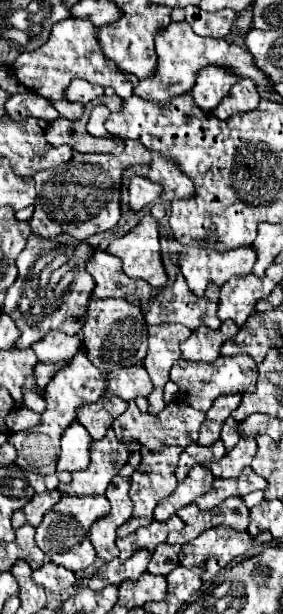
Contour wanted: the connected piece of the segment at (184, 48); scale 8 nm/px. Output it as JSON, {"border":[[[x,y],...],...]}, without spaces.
{"border":[[[186,20],[182,22],[170,22],[168,28],[160,30],[156,34],[156,56],[158,56],[158,68],[154,72],[152,78],[142,78],[138,82],[138,86],[134,86],[134,94],[150,100],[150,102],[158,102],[158,104],[168,104],[174,96],[186,94],[192,90],[194,82],[196,82],[196,74],[202,66],[208,64],[218,64],[218,66],[232,66],[236,70],[236,74],[240,78],[250,78],[256,86],[266,86],[266,74],[256,68],[252,54],[232,42],[226,42],[224,38],[210,38],[210,36],[200,36],[196,34]]]}

